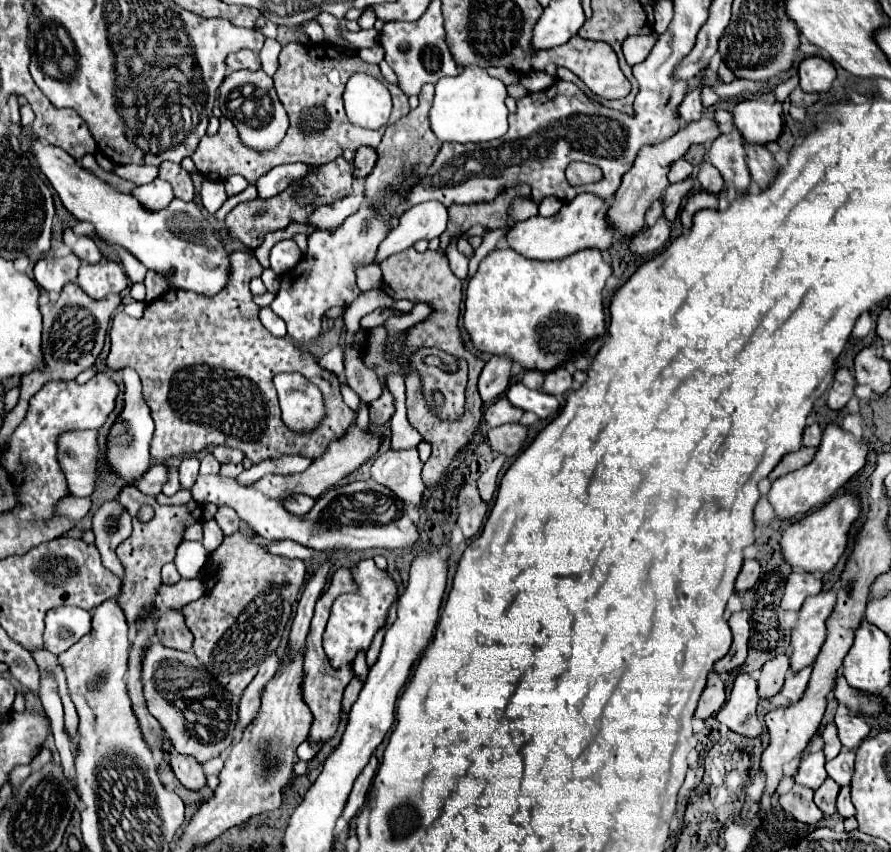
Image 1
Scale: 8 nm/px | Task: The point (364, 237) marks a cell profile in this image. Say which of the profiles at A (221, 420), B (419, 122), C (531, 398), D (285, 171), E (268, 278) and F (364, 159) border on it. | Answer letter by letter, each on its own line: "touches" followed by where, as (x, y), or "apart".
A: touches (292, 341)
B: touches (377, 215)
C: apart
D: apart
E: touches (279, 285)
F: apart

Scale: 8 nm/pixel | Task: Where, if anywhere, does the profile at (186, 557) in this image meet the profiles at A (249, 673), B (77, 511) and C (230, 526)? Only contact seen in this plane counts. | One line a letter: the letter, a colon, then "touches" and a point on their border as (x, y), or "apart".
A: touches (206, 563)
B: apart
C: apart

